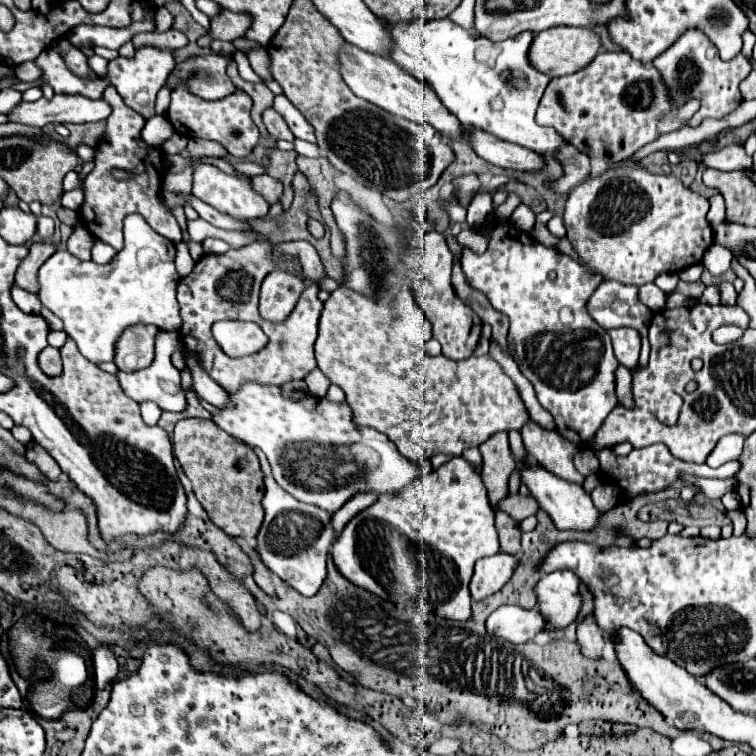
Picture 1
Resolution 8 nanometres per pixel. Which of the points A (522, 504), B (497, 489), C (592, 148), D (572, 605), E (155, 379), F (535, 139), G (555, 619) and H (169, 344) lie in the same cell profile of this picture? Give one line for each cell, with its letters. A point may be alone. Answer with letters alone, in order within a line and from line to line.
A
B
C
D G
E H
F

